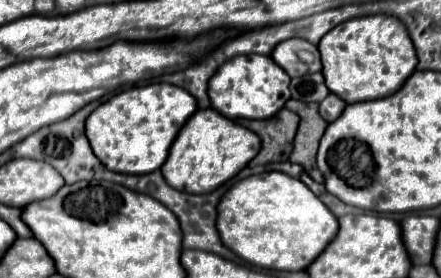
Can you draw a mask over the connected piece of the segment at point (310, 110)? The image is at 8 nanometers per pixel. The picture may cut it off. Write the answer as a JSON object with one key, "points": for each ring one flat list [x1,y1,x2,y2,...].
{"points":[[289,99,285,107,295,111,301,117,301,123,295,135,295,149,289,161,301,165,317,183,323,183,323,175,315,165,315,155,317,155,319,141,327,129,327,121,319,115,317,103,303,103,303,101]]}

